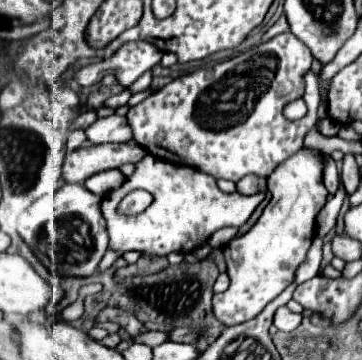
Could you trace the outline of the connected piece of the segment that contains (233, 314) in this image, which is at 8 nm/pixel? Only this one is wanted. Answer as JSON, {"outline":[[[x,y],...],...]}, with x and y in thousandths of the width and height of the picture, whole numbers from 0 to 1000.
{"outline":[[[837,406],[743,483],[738,522],[749,561],[704,628],[666,661],[644,661],[627,678],[633,706],[616,706],[638,789],[622,811],[588,822],[588,872],[610,900],[649,906],[704,883],[809,783],[820,744],[843,728],[859,689],[870,606],[903,556],[903,522],[892,517],[898,439],[898,422]]]}

